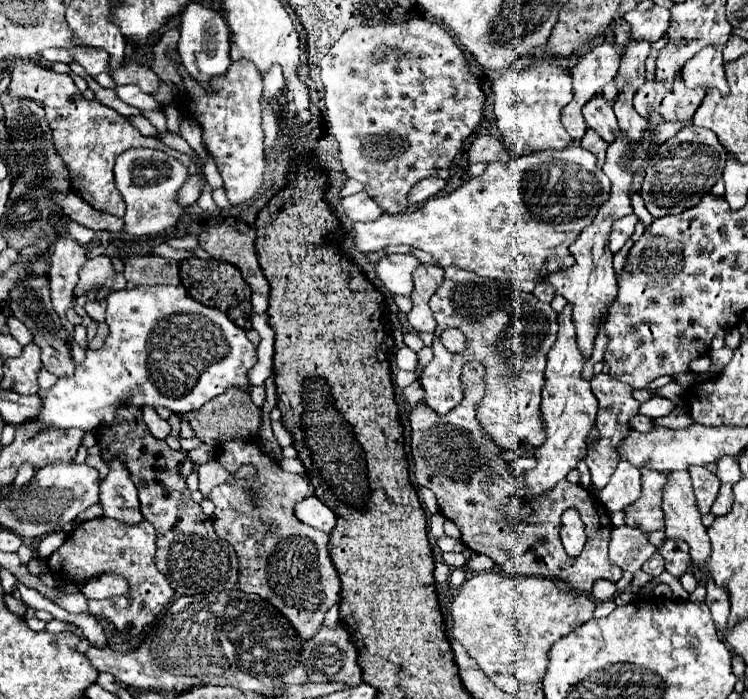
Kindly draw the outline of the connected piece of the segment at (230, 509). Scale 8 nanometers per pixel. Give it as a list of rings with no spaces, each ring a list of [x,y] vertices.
[[[250,439],[222,443],[216,459],[230,473],[244,463],[252,463],[258,469],[254,479],[230,479],[208,495],[216,505],[212,517],[214,531],[220,539],[234,545],[240,559],[240,591],[268,599],[290,619],[300,639],[310,639],[318,631],[324,613],[340,599],[340,577],[326,549],[330,535],[302,525],[294,515],[294,505],[304,497],[314,495],[310,479],[286,473],[258,447],[256,441]]]

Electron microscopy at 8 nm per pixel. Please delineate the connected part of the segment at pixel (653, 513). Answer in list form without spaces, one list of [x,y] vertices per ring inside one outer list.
[[[648,467],[640,469],[642,473],[642,495],[632,507],[626,511],[626,525],[640,527],[642,531],[664,529],[664,513],[662,513],[662,489],[668,483],[668,475],[658,471],[648,471]]]

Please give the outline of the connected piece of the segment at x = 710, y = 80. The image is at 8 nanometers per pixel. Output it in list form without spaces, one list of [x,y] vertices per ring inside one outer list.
[[[704,47],[696,53],[682,69],[682,77],[686,87],[702,87],[702,89],[718,89],[722,95],[728,95],[724,59],[718,47]]]

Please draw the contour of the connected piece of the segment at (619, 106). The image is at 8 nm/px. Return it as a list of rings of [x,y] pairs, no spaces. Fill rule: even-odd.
[[[624,87],[624,91],[616,97],[614,113],[618,117],[618,127],[624,129],[632,137],[632,141],[640,141],[642,133],[646,131],[646,121],[632,107],[632,97],[634,97],[634,91],[630,87]]]

